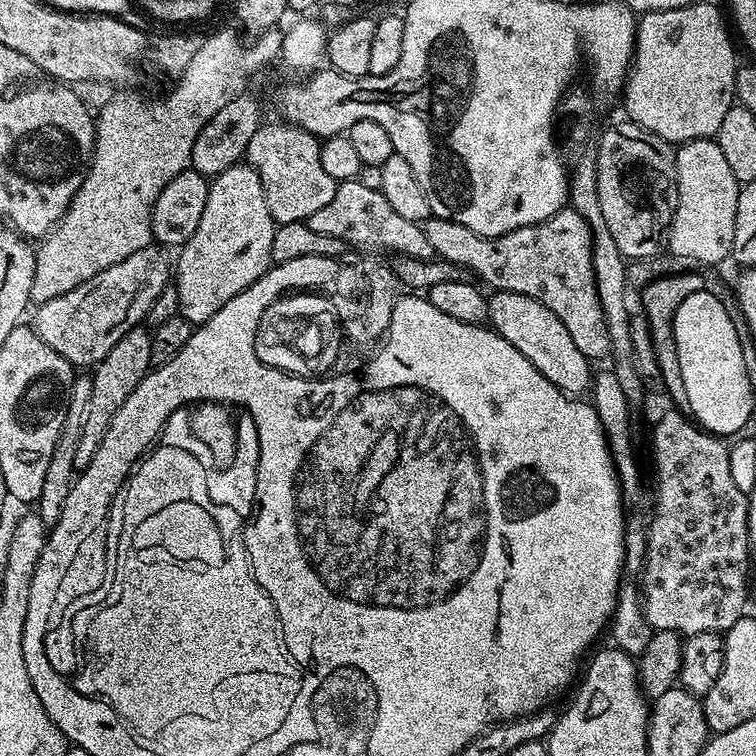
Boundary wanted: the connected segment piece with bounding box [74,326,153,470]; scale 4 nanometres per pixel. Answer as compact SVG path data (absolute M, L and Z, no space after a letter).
M147 327L131 328L114 345L114 350L102 358L100 364L95 365L91 373L92 389L90 390L90 406L86 414L86 427L82 429L82 439L78 442L78 451L74 454L74 466L83 470L90 466L94 454L98 454L98 446L102 446L102 438L106 438L106 430L110 430L110 422L114 422L114 414L122 410L122 402L134 394L138 382L148 375L152 363L152 333Z

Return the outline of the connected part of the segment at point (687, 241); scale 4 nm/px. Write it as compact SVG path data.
M715 139L691 140L676 148L676 187L672 224L666 233L666 248L669 253L683 257L693 257L703 266L728 260L734 242L734 218L738 214L738 194L742 185L736 181L722 150Z

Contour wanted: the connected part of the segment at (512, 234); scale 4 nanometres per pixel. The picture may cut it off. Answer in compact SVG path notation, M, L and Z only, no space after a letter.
M571 206L561 208L549 220L522 226L501 236L474 234L474 230L458 226L458 222L437 216L425 220L422 227L439 259L468 269L481 285L489 284L489 289L538 298L542 306L558 314L562 326L566 326L570 338L574 338L574 346L582 350L589 362L596 362L611 353L592 270L592 231Z

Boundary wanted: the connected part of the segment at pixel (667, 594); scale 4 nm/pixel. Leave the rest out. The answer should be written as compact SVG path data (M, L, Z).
M691 419L660 420L652 432L652 464L656 467L656 509L653 510L647 525L647 559L644 561L638 579L641 609L644 612L645 622L657 632L679 632L681 637L687 638L694 634L707 632L727 632L734 622L745 615L748 594L748 535L746 534L746 510L748 497L742 490L738 490L734 478L730 475L729 445L721 437L711 435L701 430Z

